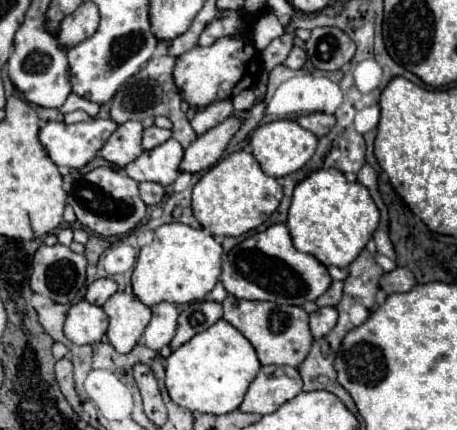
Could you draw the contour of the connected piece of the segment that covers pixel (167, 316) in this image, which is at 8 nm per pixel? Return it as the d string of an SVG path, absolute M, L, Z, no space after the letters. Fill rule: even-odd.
M159 303L151 311L153 311L153 319L143 333L143 341L149 349L159 351L163 345L169 345L171 339L175 337L179 313L177 307L171 303Z

